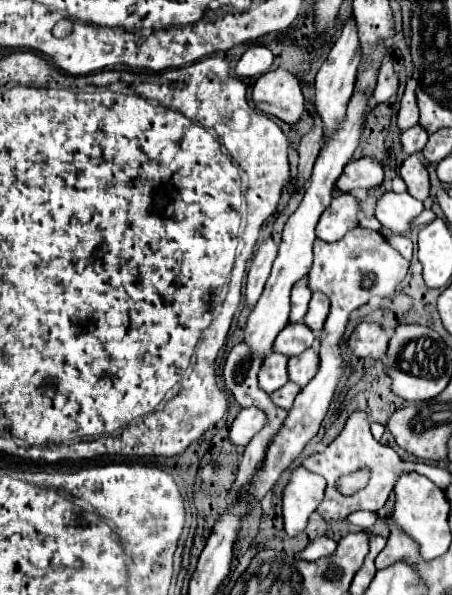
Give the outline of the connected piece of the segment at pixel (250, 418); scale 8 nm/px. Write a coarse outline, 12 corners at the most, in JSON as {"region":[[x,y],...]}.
{"region":[[243,408],[229,428],[229,440],[247,446],[267,424],[265,412]]}

